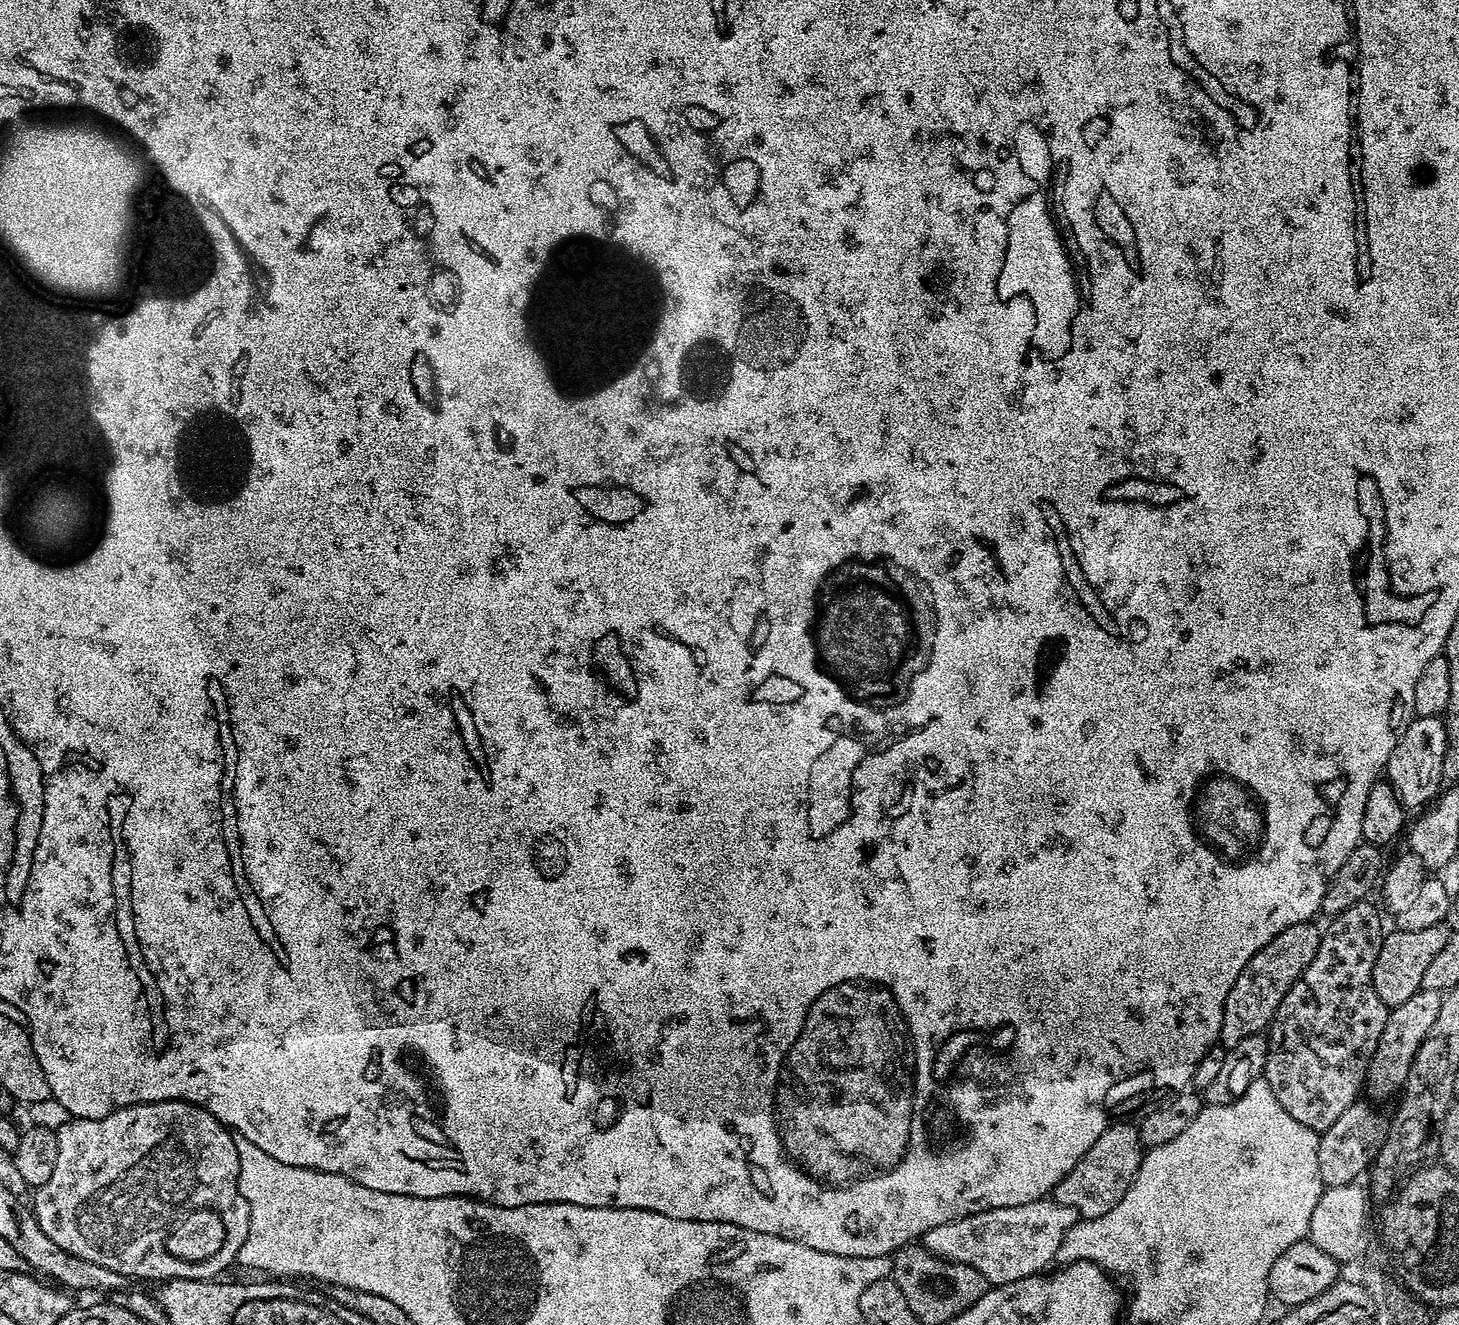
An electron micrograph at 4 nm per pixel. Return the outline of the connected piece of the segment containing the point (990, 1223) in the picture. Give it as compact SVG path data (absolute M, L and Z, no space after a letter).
M1045 1198L1026 1202L1022 1206L991 1208L934 1226L934 1230L922 1237L922 1243L942 1258L974 1266L978 1274L988 1279L989 1285L995 1286L1043 1273L1049 1267L1047 1264L1056 1260L1062 1238L1066 1238L1068 1231L1077 1223L1074 1209L1062 1206L1054 1198Z

